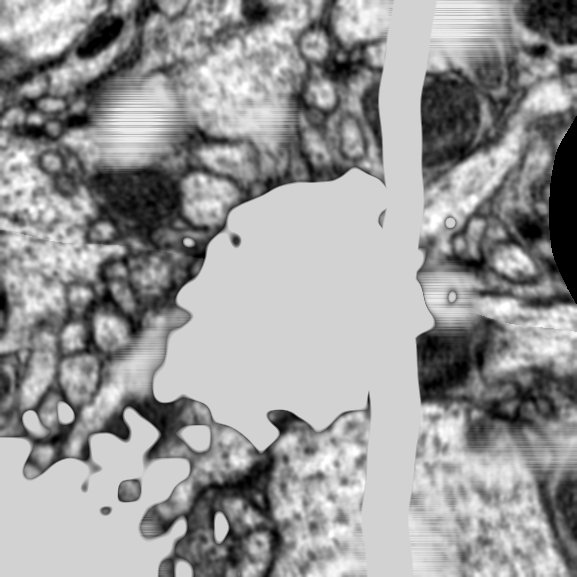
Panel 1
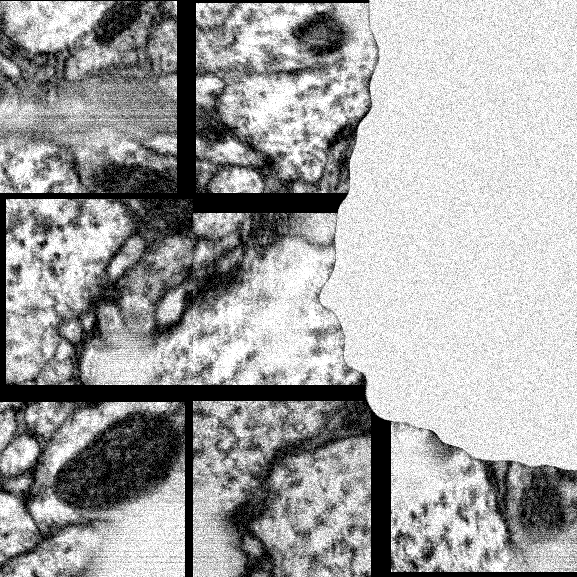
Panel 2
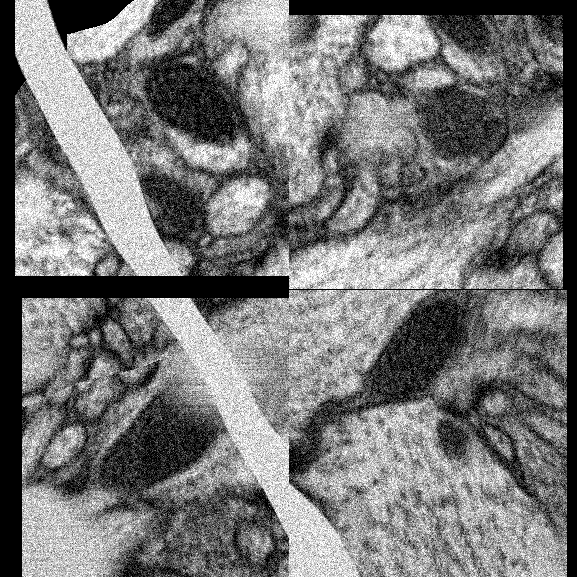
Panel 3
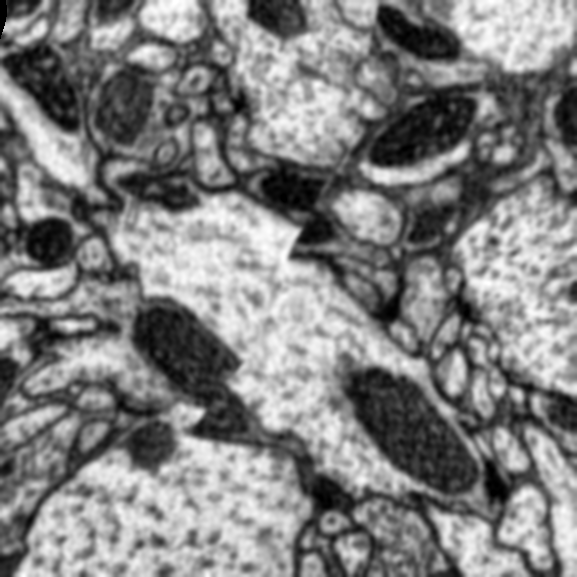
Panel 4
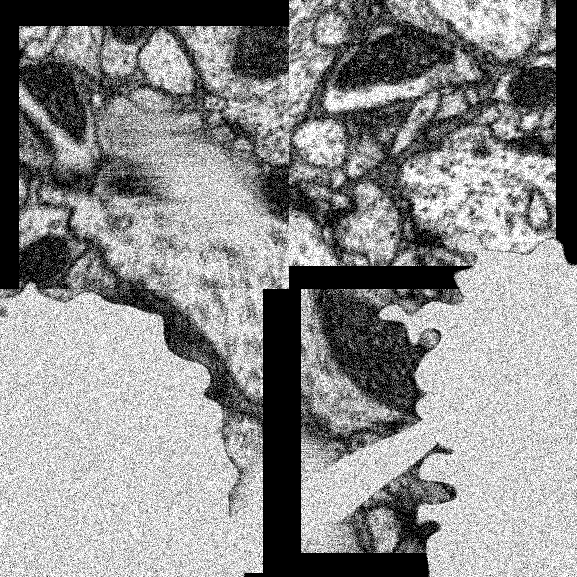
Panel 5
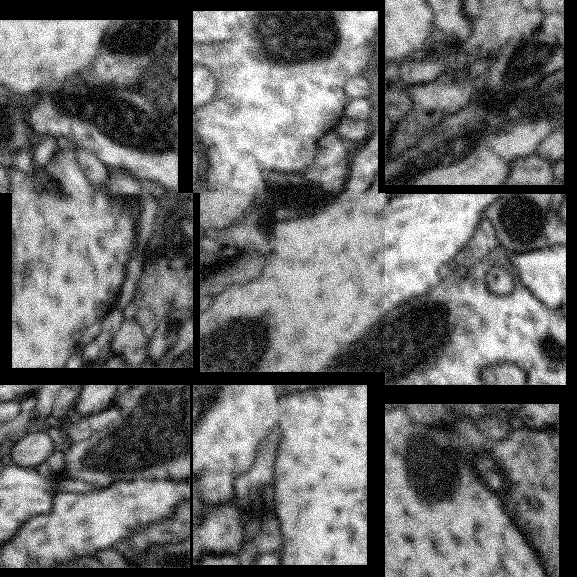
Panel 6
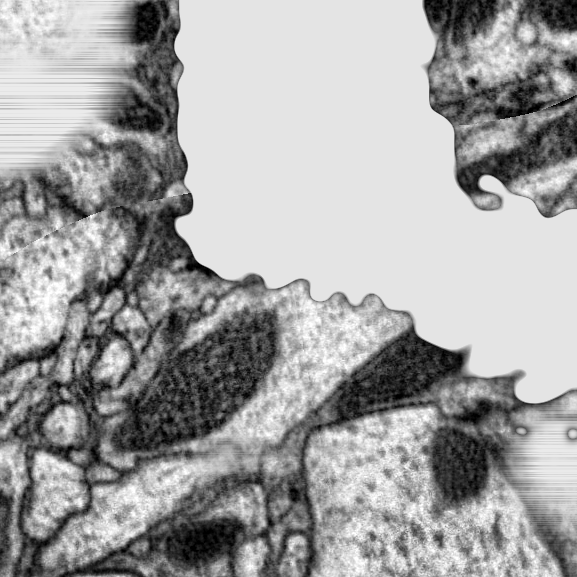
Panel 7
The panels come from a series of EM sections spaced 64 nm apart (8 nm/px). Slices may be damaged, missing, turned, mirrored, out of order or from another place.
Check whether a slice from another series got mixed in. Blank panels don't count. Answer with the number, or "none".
none

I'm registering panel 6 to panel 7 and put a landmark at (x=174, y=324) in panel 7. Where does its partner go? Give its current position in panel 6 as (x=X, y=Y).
(x=171, y=328)

